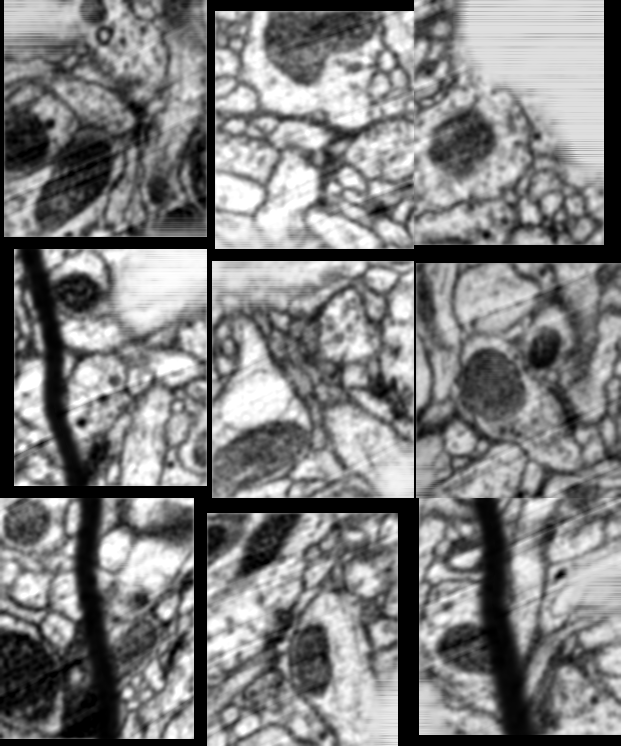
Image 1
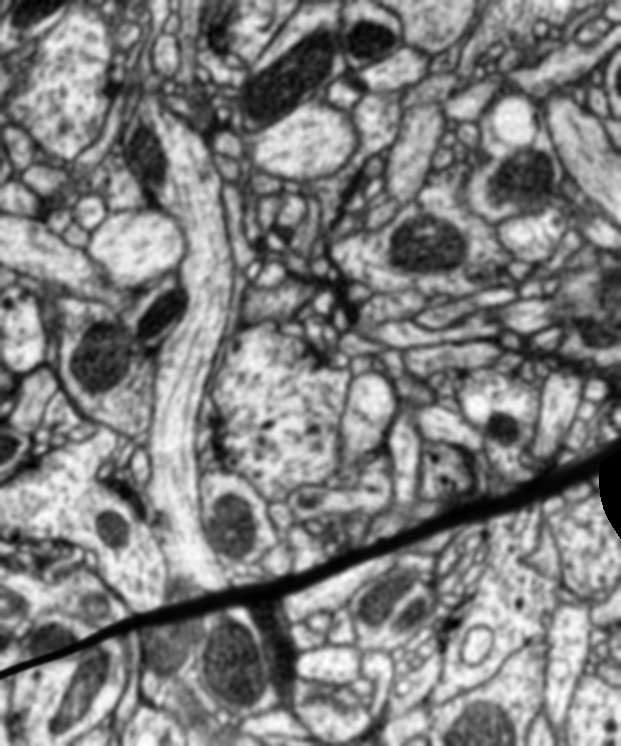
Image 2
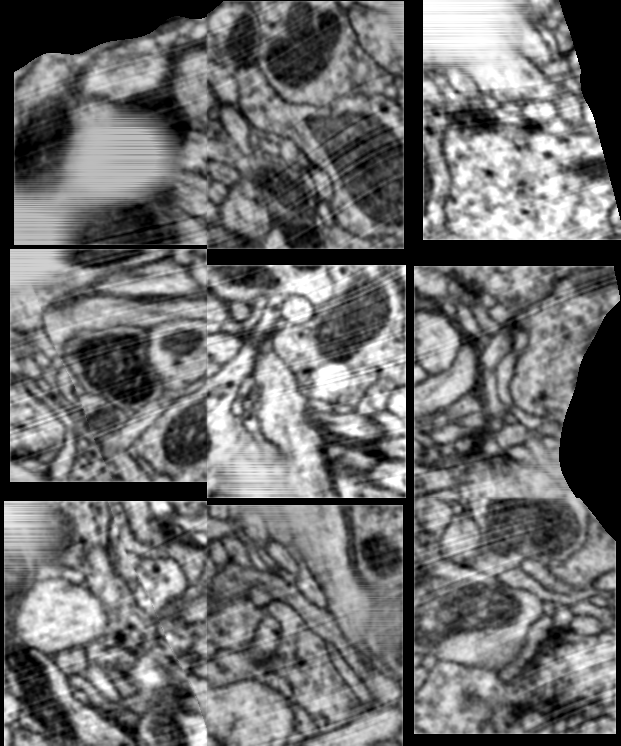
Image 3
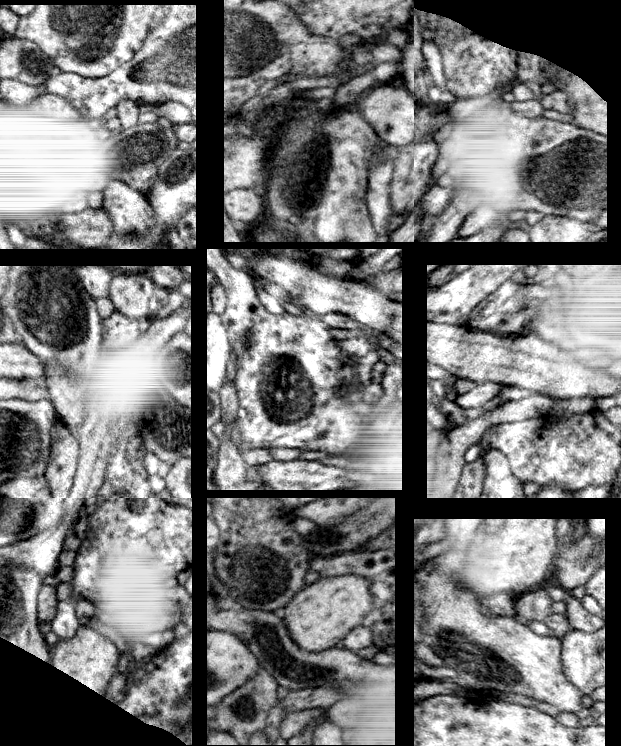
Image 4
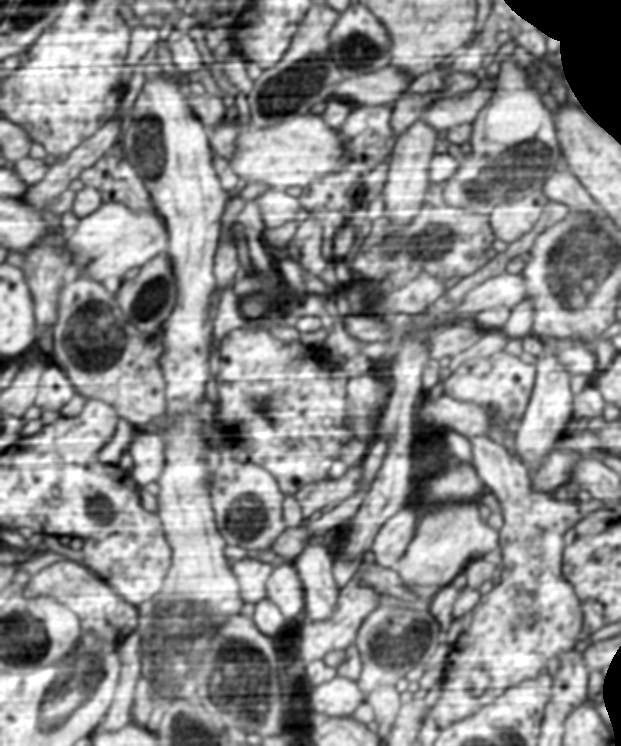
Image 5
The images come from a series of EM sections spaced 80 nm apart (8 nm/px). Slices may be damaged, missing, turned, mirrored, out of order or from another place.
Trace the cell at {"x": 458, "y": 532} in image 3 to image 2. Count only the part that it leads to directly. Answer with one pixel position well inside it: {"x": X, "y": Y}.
{"x": 528, "y": 240}

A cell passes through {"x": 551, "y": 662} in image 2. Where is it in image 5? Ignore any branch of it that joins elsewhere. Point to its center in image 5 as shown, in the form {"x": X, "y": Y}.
{"x": 570, "y": 689}

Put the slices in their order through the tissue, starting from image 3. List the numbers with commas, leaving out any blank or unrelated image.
3, 4, 1, 5, 2

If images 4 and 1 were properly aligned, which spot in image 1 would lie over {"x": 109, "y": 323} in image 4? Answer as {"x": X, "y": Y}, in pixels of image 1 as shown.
{"x": 27, "y": 609}

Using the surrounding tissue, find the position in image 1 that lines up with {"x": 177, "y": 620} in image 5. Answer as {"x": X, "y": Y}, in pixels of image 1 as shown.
{"x": 172, "y": 125}

